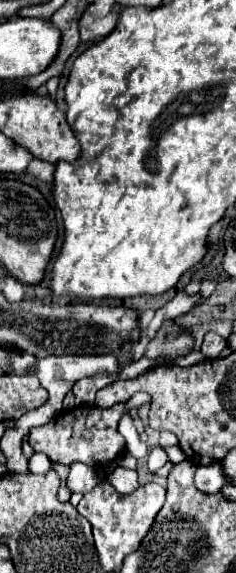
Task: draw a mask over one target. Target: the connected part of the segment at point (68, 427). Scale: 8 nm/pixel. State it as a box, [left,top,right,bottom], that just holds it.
[27,393,151,467]

